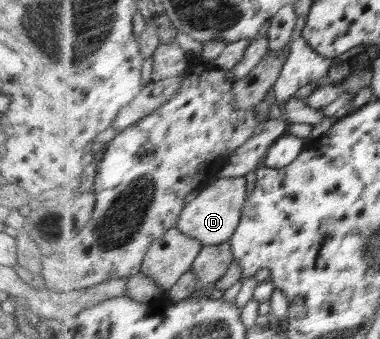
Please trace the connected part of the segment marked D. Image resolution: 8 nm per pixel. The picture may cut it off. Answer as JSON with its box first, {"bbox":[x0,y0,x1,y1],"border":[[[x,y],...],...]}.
{"bbox":[178,177,251,246],"border":[[[247,177],[219,178],[212,186],[205,185],[199,196],[187,204],[178,229],[184,234],[200,240],[204,246],[231,242],[243,220],[251,181]]]}

